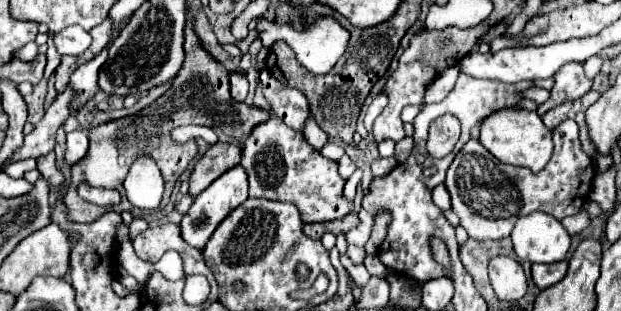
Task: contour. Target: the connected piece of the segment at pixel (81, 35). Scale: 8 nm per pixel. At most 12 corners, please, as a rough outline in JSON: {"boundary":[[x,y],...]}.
{"boundary":[[81,26],[55,34],[59,54],[79,56],[91,46]]}

